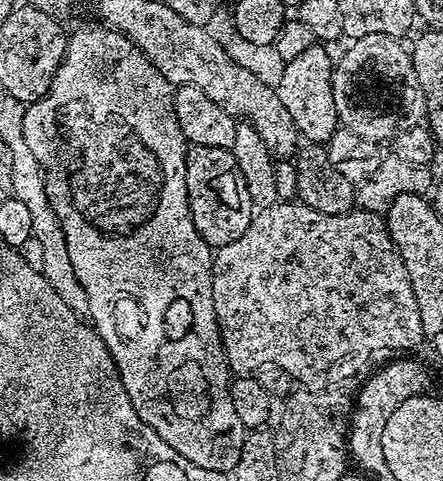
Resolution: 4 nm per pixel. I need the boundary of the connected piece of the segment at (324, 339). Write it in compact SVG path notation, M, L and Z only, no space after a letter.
M277 200L272 206L259 207L250 220L250 228L238 236L238 240L219 247L212 256L212 291L214 292L214 312L220 325L220 339L224 345L224 355L228 357L228 369L233 375L248 376L258 367L273 362L292 377L293 383L304 388L326 390L347 383L375 354L383 350L392 352L412 352L416 345L424 342L422 316L418 312L418 300L402 264L402 256L388 231L388 223L379 213L355 208L344 215L326 215L306 207L300 201L282 202Z

